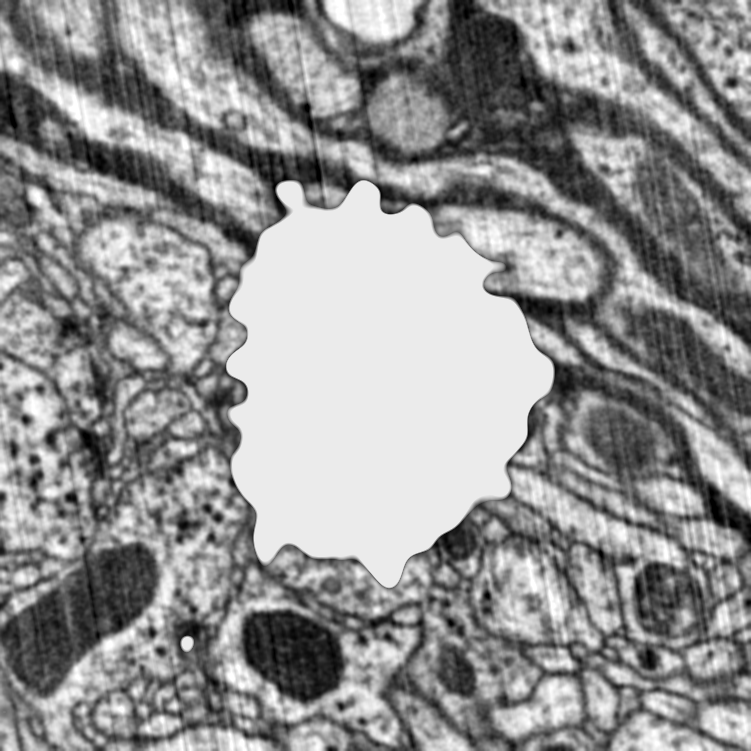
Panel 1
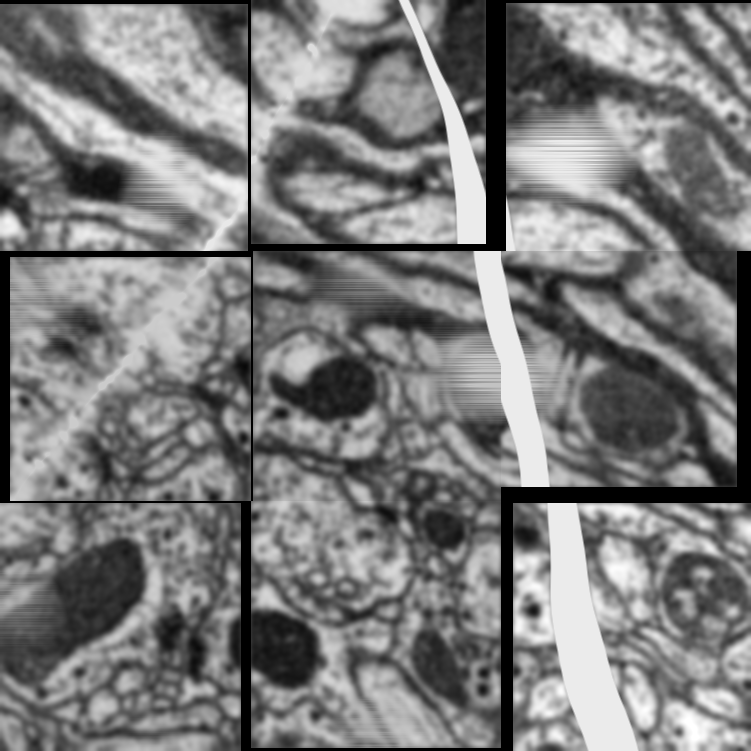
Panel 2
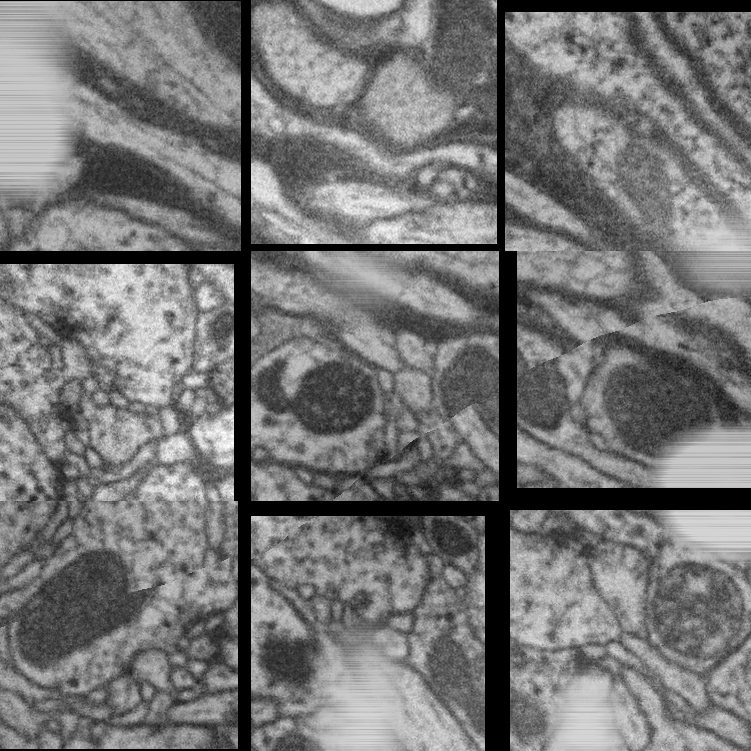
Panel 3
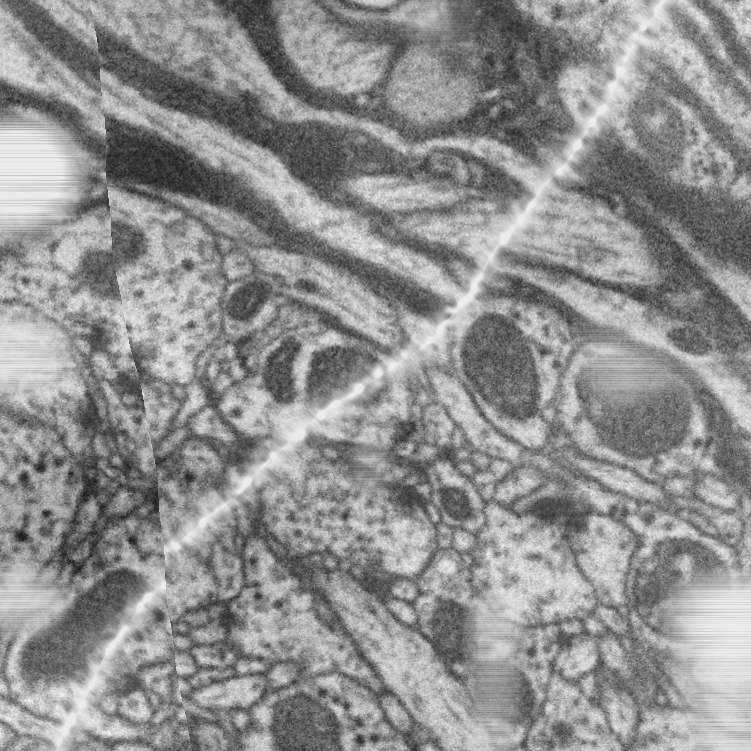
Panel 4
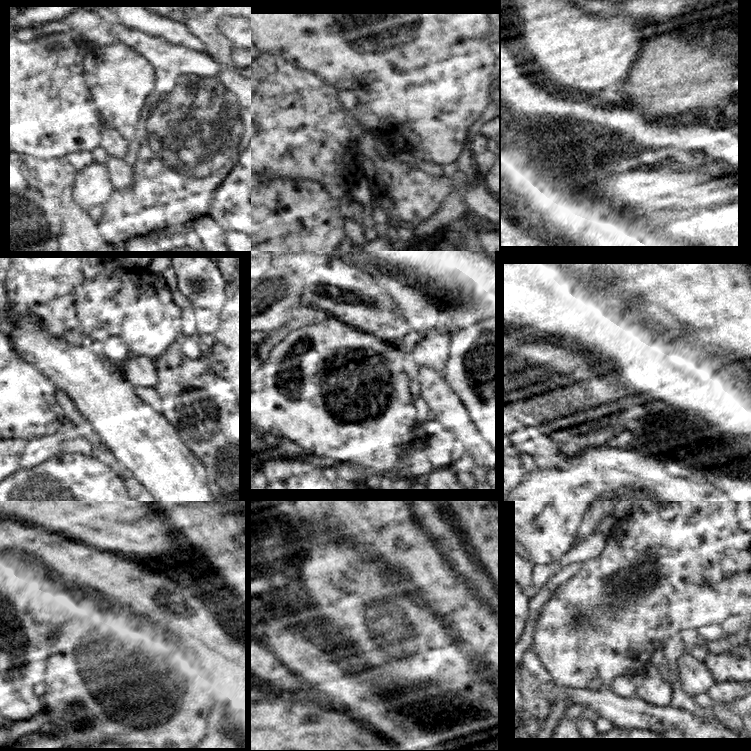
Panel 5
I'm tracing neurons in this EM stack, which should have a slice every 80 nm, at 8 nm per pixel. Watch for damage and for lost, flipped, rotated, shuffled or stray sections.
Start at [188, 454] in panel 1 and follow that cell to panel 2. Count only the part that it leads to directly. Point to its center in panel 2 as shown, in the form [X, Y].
[158, 471]

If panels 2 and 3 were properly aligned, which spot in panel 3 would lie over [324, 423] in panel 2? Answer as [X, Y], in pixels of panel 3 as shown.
[316, 432]

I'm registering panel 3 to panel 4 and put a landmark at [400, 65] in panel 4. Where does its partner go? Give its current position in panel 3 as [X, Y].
[389, 72]

